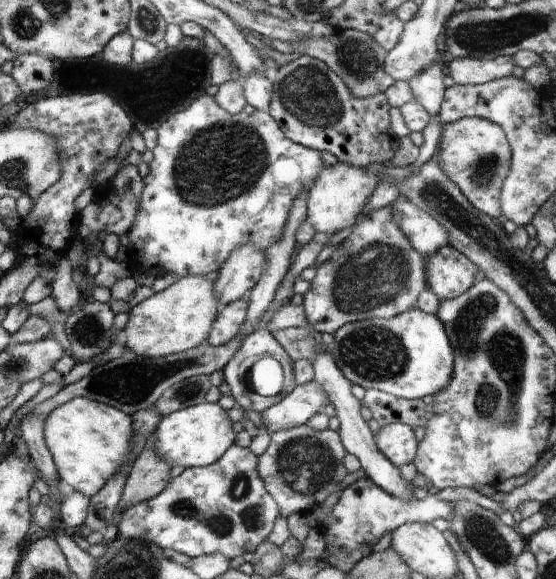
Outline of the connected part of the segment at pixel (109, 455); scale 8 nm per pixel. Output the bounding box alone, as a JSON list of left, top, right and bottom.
[44,397,132,498]

